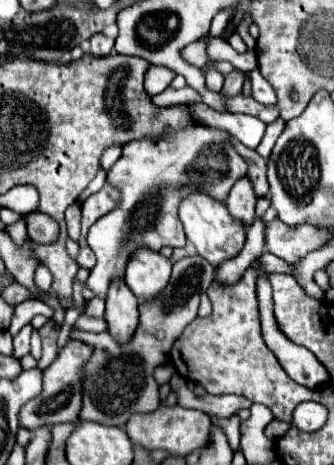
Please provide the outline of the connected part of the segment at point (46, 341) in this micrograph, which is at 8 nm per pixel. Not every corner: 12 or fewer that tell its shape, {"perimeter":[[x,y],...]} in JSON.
{"perimeter":[[47,322],[39,330],[43,356],[37,366],[45,370],[55,360],[59,324]]}

